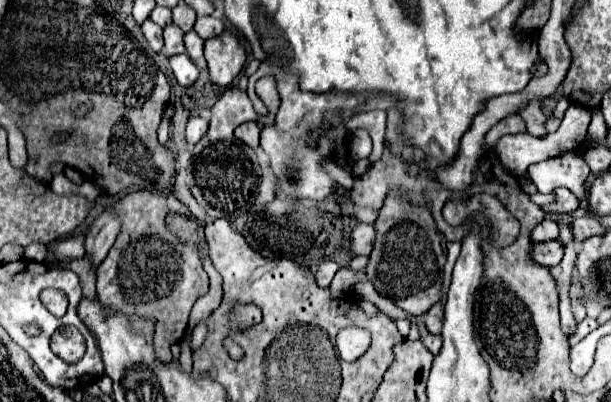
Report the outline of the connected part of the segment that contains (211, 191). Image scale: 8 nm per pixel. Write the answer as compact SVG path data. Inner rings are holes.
M235 86L223 92L211 112L213 116L209 122L209 130L195 144L185 182L197 204L207 212L209 218L235 220L253 206L257 198L257 186L261 182L261 172L257 168L255 152L247 144L237 140L233 136L233 130L243 122L257 122L257 112L253 110L249 96Z

